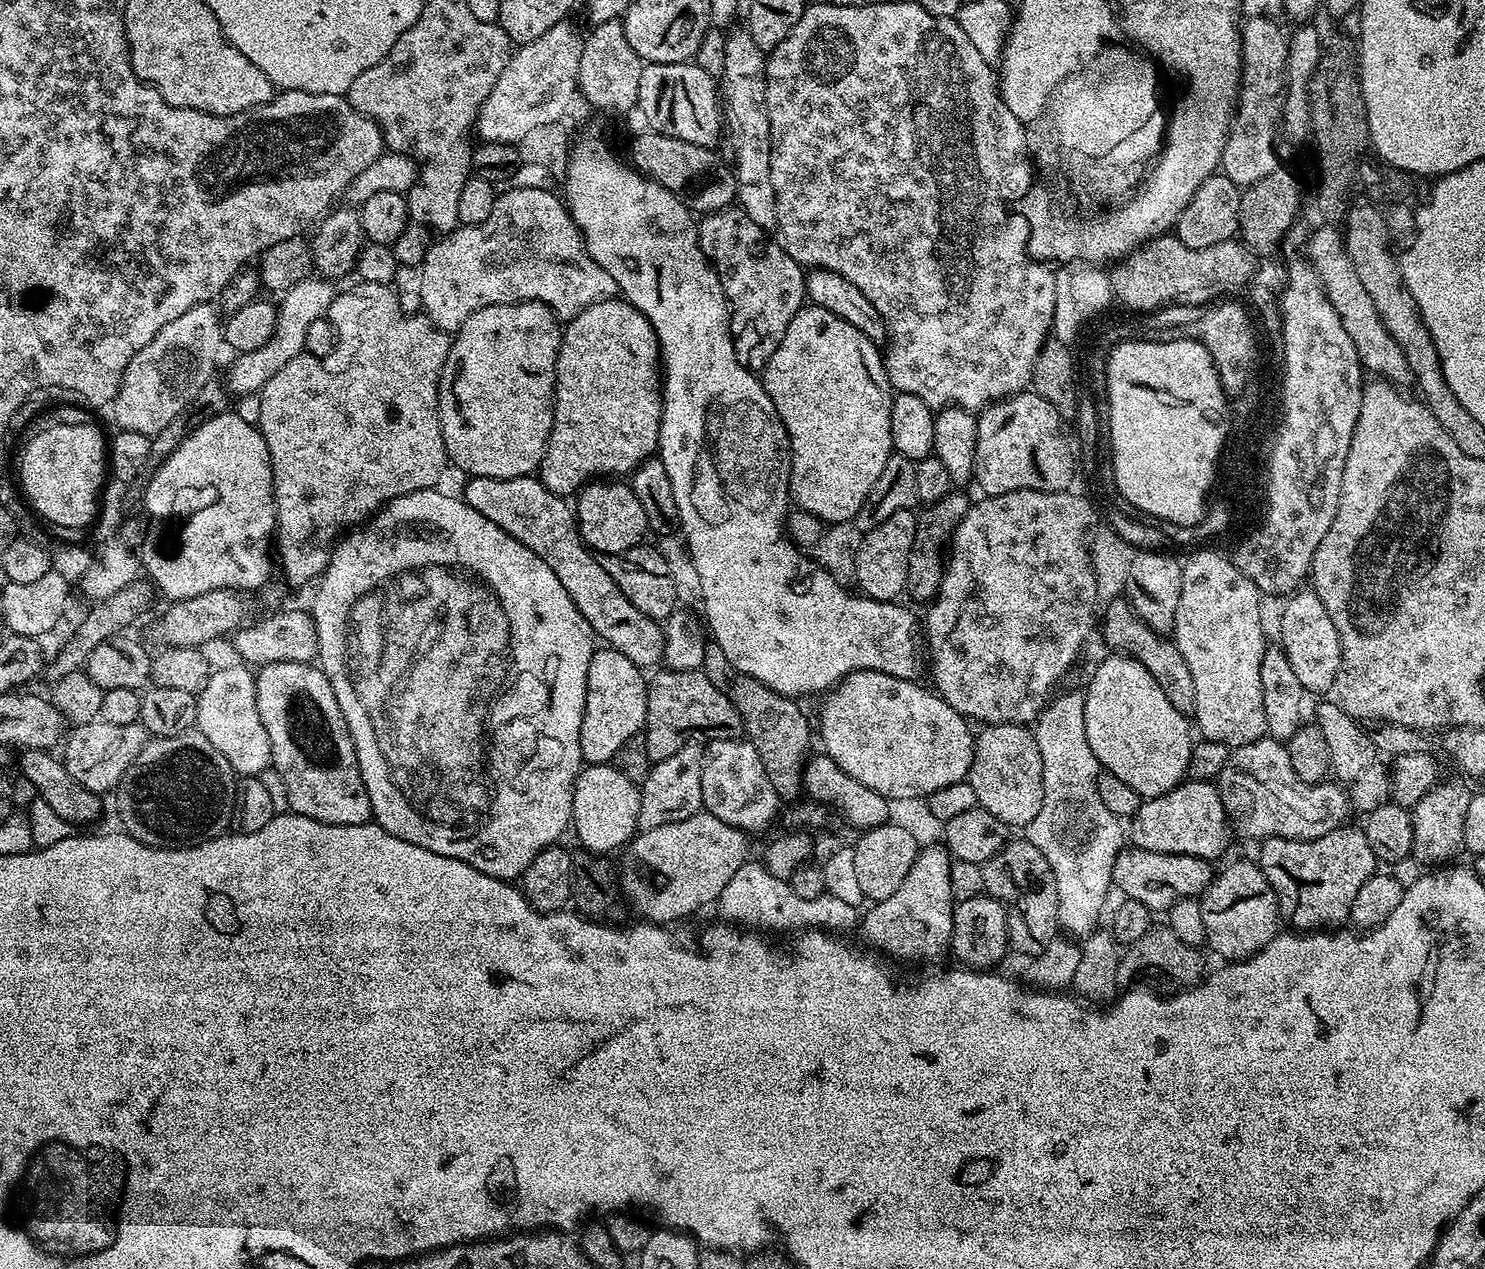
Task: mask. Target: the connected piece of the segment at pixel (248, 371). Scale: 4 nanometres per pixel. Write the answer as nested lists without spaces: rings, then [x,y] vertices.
[[[309,278],[298,282],[290,291],[279,297],[276,310],[276,325],[274,334],[258,350],[250,350],[233,355],[232,365],[228,368],[228,380],[226,387],[233,397],[255,396],[290,362],[290,358],[301,355],[305,351],[304,343],[308,340],[308,331],[312,323],[319,316],[323,317],[332,304],[332,299],[338,295],[333,281],[323,278]]]

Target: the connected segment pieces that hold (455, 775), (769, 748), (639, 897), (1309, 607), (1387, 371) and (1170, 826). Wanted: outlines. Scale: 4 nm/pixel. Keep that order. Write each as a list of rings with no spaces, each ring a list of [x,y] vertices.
[[[427,488],[394,498],[367,522],[347,533],[332,549],[324,575],[319,577],[318,583],[315,585],[315,588],[317,587],[316,601],[310,605],[310,611],[318,630],[318,650],[320,651],[318,667],[326,674],[326,678],[330,678],[330,686],[334,686],[334,695],[338,697],[338,706],[342,706],[342,718],[346,718],[350,738],[354,738],[354,750],[358,754],[358,766],[362,774],[362,782],[366,786],[366,794],[370,798],[370,806],[372,807],[372,820],[390,834],[394,834],[406,842],[414,842],[414,846],[422,846],[434,854],[442,854],[446,858],[458,858],[462,862],[474,866],[474,870],[482,870],[482,874],[490,874],[490,878],[512,882],[523,877],[524,871],[530,866],[530,862],[534,862],[534,858],[538,858],[538,854],[542,854],[542,850],[553,847],[559,841],[556,839],[564,831],[567,833],[572,823],[572,791],[576,785],[576,777],[579,776],[582,767],[580,731],[582,730],[582,718],[586,706],[586,678],[588,677],[590,658],[594,651],[594,643],[592,644],[594,633],[590,622],[586,622],[586,618],[582,618],[580,612],[570,610],[573,606],[566,606],[560,614],[508,614],[502,610],[503,599],[500,596],[502,590],[498,588],[498,578],[494,576],[494,566],[498,566],[502,556],[514,546],[515,538],[506,534],[498,526],[494,526],[494,522],[490,522],[490,518],[482,518],[482,514],[478,514],[478,510],[474,510],[470,505],[465,504],[459,495],[447,496],[446,493],[440,491],[436,488]]]
[[[708,642],[705,646],[704,650],[704,667],[703,672],[706,674],[707,678],[710,678],[710,682],[714,684],[722,692],[722,694],[728,696],[730,702],[734,704],[735,710],[737,710],[738,714],[741,716],[741,722],[743,724],[743,735],[747,737],[747,739],[752,741],[752,745],[754,746],[754,750],[758,750],[758,758],[762,758],[762,766],[768,772],[768,777],[770,778],[770,782],[774,786],[774,790],[779,794],[781,801],[788,802],[788,800],[792,800],[795,798],[796,795],[801,795],[802,787],[801,784],[803,782],[803,772],[804,772],[804,765],[807,763],[810,757],[810,750],[808,747],[811,746],[812,740],[814,744],[814,728],[808,725],[808,716],[806,713],[803,712],[802,709],[799,708],[797,701],[793,699],[791,696],[783,696],[782,694],[778,694],[774,690],[770,690],[770,686],[766,686],[762,682],[758,682],[758,678],[750,678],[746,674],[742,674],[738,671],[737,668],[731,664],[728,659],[726,658],[726,654],[723,652],[718,645],[714,644],[713,642]]]
[[[703,810],[694,813],[682,822],[670,822],[670,826],[654,826],[654,830],[637,831],[623,849],[620,864],[618,860],[618,888],[624,891],[624,896],[632,900],[632,908],[637,917],[645,921],[667,925],[668,920],[680,920],[707,904],[715,905],[720,899],[722,890],[726,890],[726,882],[734,878],[738,866],[749,859],[749,833],[740,828],[722,822],[722,818],[714,818],[714,814]]]
[[[1297,590],[1291,593],[1283,604],[1279,647],[1283,648],[1286,658],[1290,658],[1290,666],[1294,669],[1298,682],[1302,682],[1305,693],[1331,693],[1335,689],[1342,662],[1342,646],[1338,630],[1334,630],[1334,622],[1330,614],[1326,614],[1326,606],[1322,606],[1322,598],[1318,598],[1311,590]]]
[[[1328,222],[1321,223],[1321,225],[1313,236],[1311,233],[1307,237],[1306,259],[1324,283],[1324,288],[1328,291],[1328,297],[1338,318],[1342,318],[1342,326],[1346,326],[1346,334],[1350,334],[1358,350],[1361,365],[1369,373],[1376,372],[1372,374],[1387,380],[1389,384],[1408,386],[1404,384],[1409,383],[1411,385],[1414,379],[1410,370],[1410,362],[1406,362],[1406,354],[1402,354],[1402,346],[1394,342],[1378,310],[1374,310],[1374,302],[1371,301],[1370,294],[1366,294],[1366,290],[1362,287],[1362,281],[1358,279],[1358,274],[1354,270],[1354,262],[1350,262],[1350,254],[1344,245],[1341,229]]]
[[[1185,779],[1166,794],[1145,799],[1140,809],[1130,817],[1130,840],[1135,847],[1162,854],[1197,856],[1209,862],[1216,862],[1227,850],[1228,832],[1230,833],[1230,821],[1222,806],[1220,789],[1215,783],[1206,780]]]

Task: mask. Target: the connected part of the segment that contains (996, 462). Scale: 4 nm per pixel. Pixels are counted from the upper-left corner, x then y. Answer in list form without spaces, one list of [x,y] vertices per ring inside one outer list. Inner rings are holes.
[[[1033,390],[1007,396],[988,405],[979,413],[976,421],[978,426],[978,442],[976,443],[975,483],[980,483],[984,496],[1010,494],[1014,490],[1038,490],[1039,492],[1062,492],[1073,487],[1072,479],[1076,476],[1076,460],[1072,457],[1072,448],[1064,437],[1065,421],[1058,410],[1044,397]]]

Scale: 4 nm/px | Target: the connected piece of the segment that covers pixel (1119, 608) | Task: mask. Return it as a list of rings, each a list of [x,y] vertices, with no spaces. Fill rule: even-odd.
[[[1127,599],[1112,600],[1108,604],[1108,609],[1103,609],[1102,620],[1104,616],[1104,640],[1109,644],[1109,649],[1119,650],[1123,655],[1133,656],[1138,662],[1142,662],[1142,666],[1146,666],[1146,670],[1150,670],[1150,678],[1154,678],[1154,682],[1158,682],[1158,687],[1162,689],[1162,694],[1166,694],[1170,706],[1174,706],[1174,710],[1185,714],[1195,713],[1196,703],[1194,702],[1194,677],[1190,674],[1190,666],[1186,666],[1186,658],[1182,658],[1182,654],[1177,650],[1175,643],[1167,635],[1150,630],[1150,626],[1146,626],[1142,622],[1142,618],[1138,618],[1138,614],[1134,611]]]

